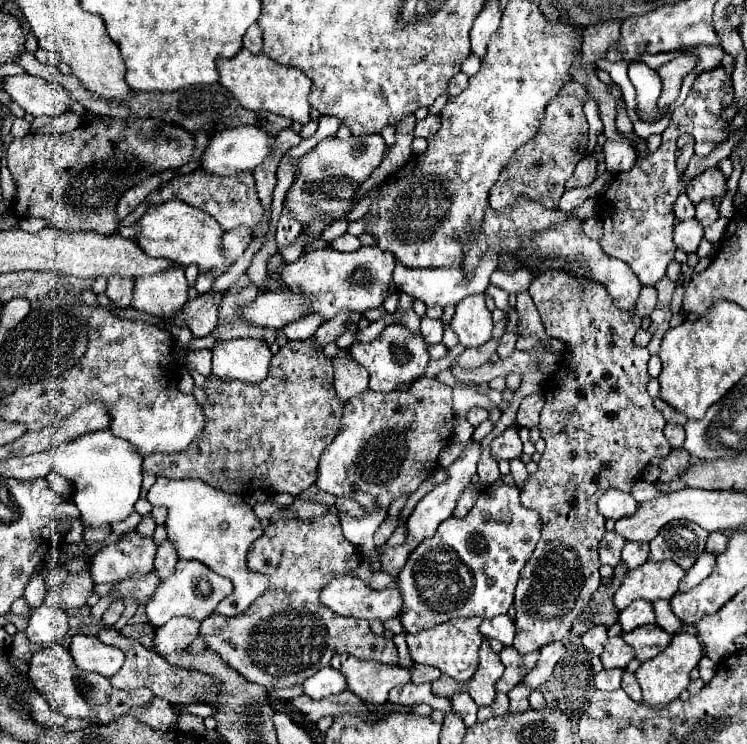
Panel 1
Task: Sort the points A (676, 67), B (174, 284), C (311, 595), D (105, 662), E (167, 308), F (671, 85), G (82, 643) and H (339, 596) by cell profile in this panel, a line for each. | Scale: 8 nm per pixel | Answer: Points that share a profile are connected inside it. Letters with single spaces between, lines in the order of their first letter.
A F
B E
C
D G
H

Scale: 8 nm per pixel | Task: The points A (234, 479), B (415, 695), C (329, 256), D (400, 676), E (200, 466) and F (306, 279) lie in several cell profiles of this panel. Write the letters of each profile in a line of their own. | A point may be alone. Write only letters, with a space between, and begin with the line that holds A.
A E
B
C F
D

